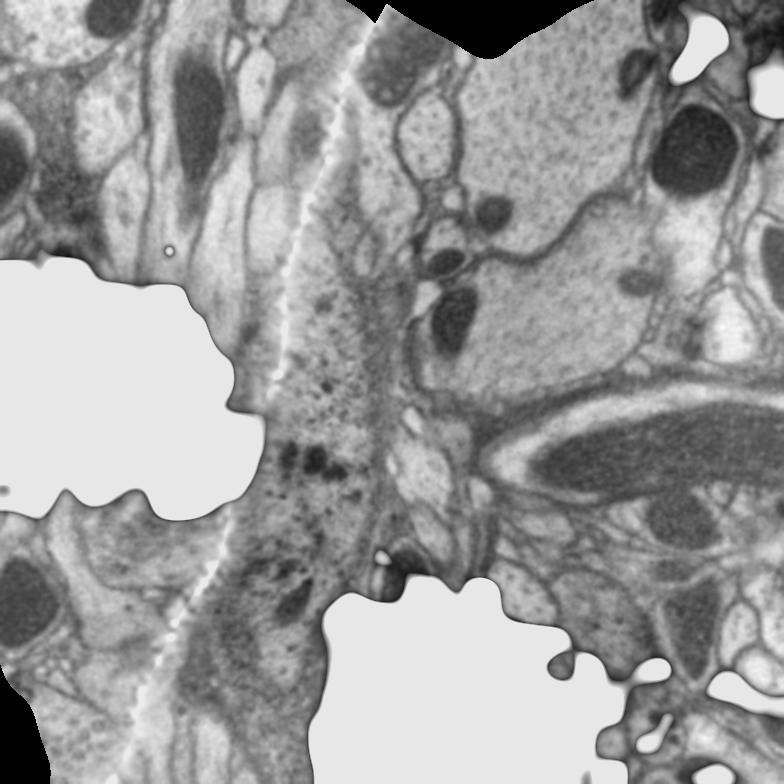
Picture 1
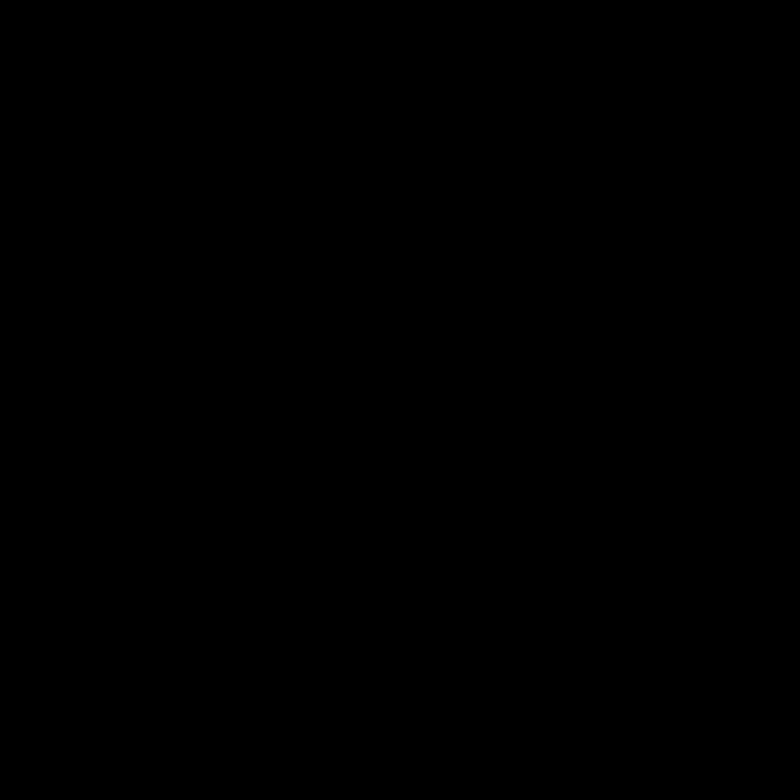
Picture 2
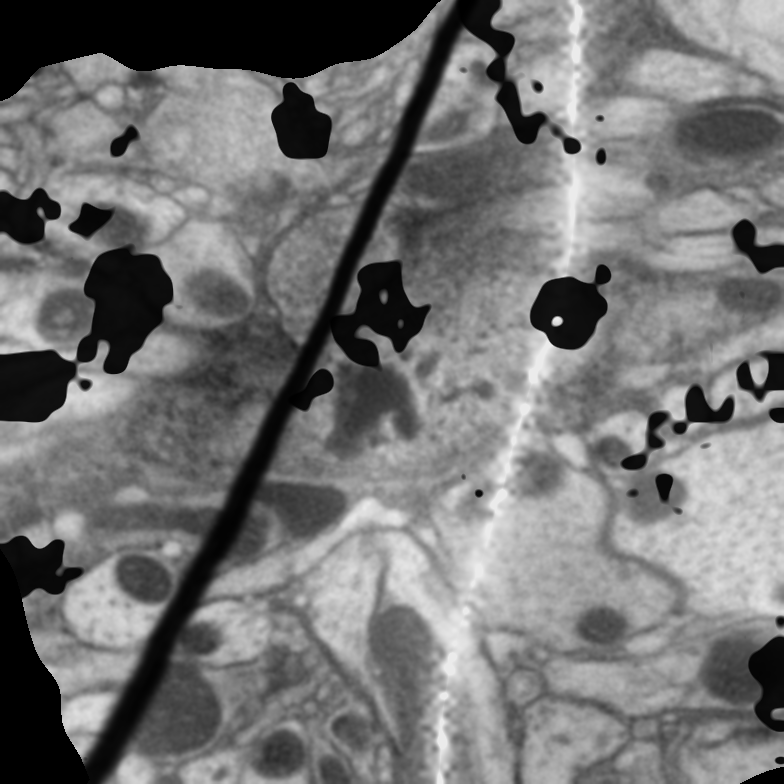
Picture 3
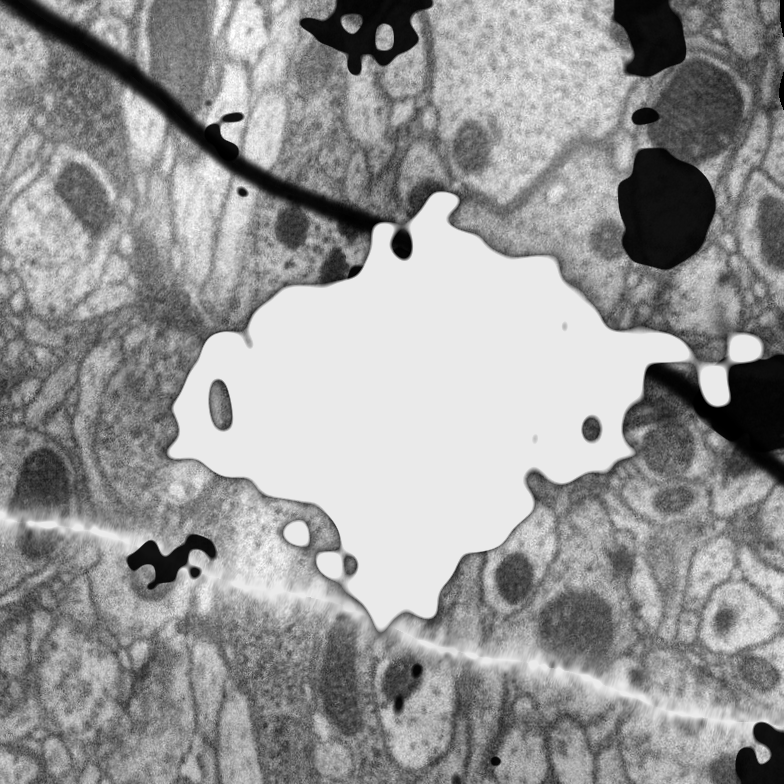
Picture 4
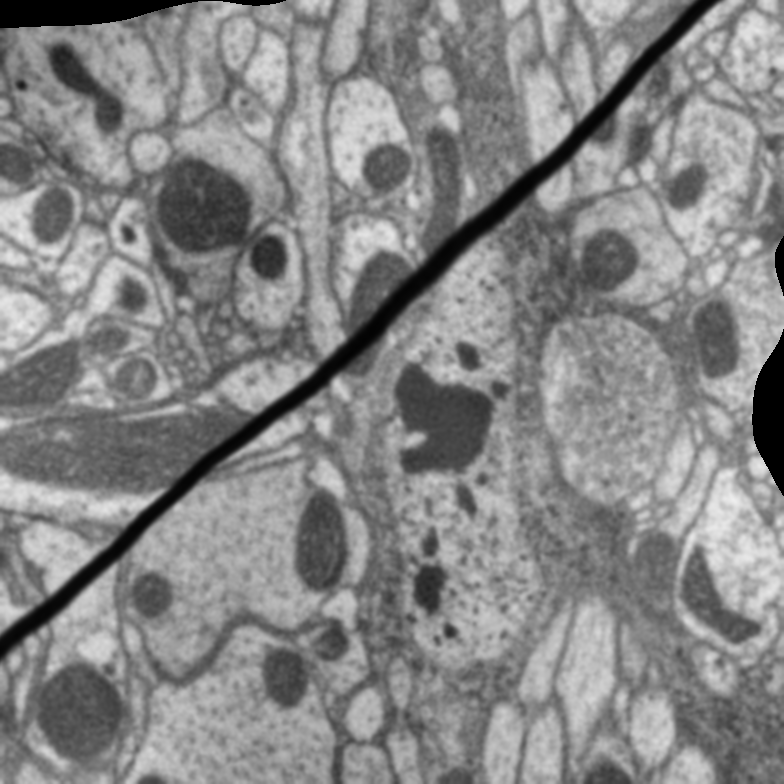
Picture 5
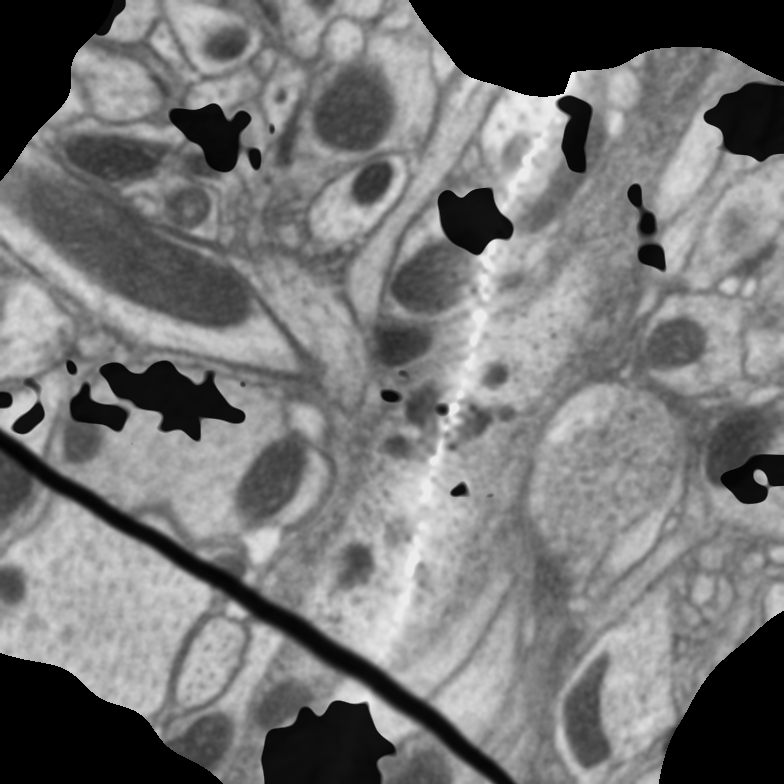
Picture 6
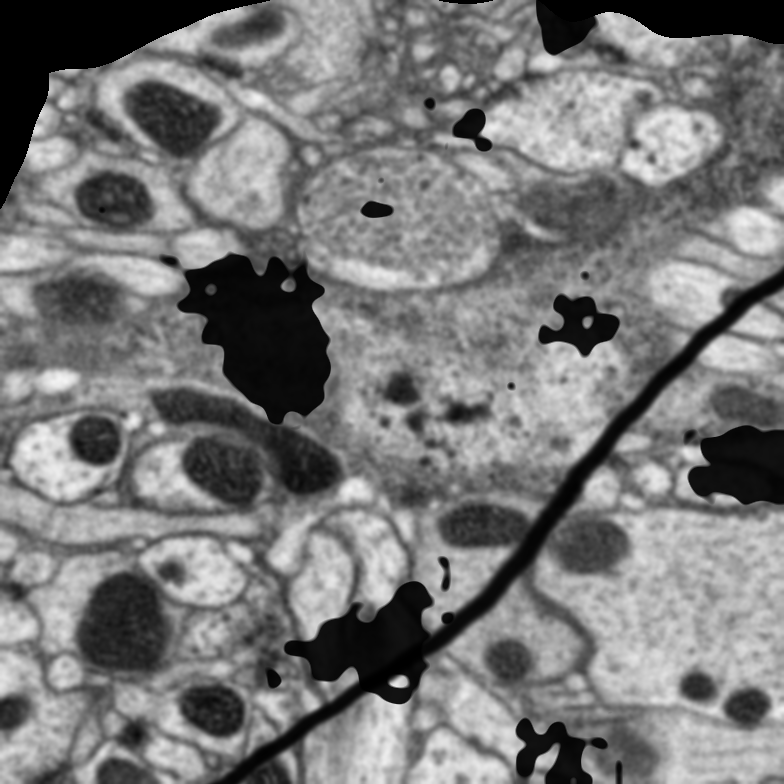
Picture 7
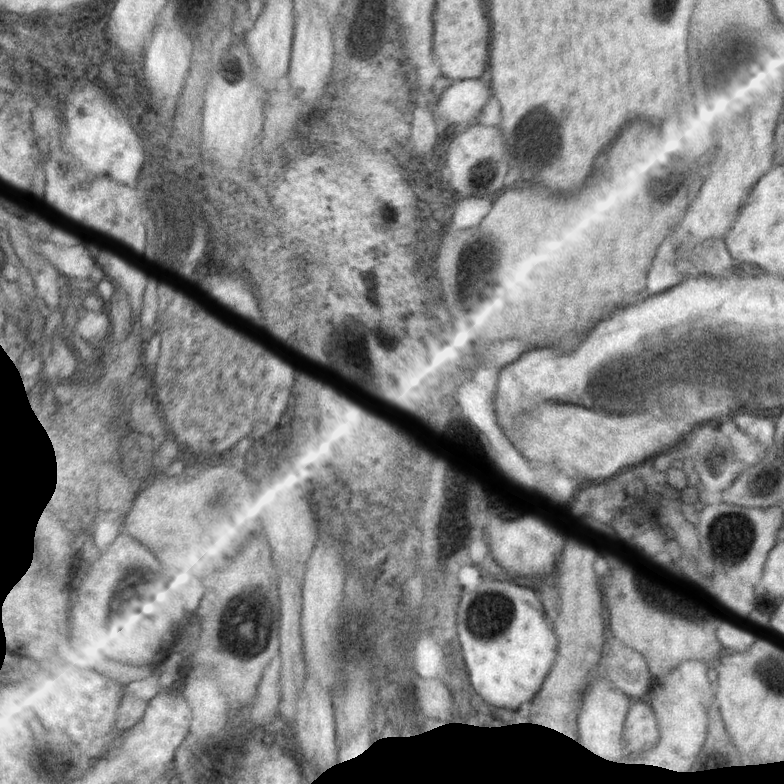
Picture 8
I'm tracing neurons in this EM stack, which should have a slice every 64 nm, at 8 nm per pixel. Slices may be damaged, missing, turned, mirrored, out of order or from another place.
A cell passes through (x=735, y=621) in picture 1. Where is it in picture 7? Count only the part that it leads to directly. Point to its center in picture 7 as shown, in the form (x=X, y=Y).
(x=179, y=759)

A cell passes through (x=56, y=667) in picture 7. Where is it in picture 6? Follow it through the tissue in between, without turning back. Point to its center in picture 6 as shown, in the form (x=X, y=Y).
(x=344, y=40)

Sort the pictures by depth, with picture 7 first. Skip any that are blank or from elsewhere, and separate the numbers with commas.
7, 8, 3, 5, 6, 4, 1

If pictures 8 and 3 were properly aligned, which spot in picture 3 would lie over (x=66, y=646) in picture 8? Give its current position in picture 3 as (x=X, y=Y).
(x=63, y=172)

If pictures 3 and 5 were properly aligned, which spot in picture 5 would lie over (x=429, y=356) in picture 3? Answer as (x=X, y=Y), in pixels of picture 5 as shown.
(x=474, y=504)

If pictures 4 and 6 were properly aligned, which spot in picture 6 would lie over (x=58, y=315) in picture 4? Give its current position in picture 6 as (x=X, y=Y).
(x=650, y=617)

